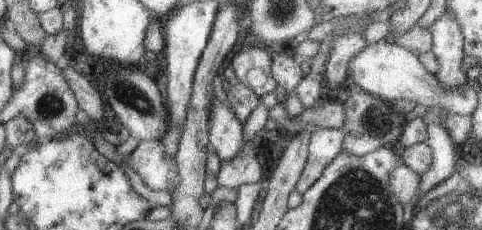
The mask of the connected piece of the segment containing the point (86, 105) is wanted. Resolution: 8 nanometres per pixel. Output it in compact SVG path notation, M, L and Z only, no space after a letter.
M72 67L61 70L69 90L73 92L78 107L89 116L90 120L101 120L103 118L103 102L99 92L91 86L86 77L75 72Z

